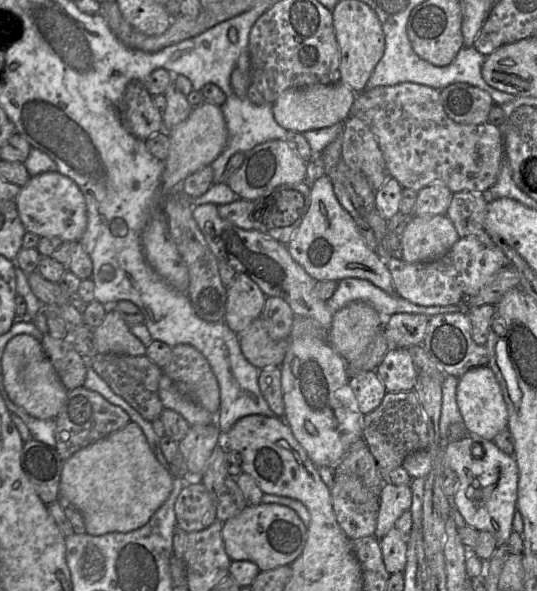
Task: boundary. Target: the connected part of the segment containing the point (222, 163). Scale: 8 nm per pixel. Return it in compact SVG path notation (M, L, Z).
M227 82L226 101L221 105L221 110L225 118L228 140L226 147L216 160L211 164L214 175L214 183L224 182L223 174L230 158L237 152L247 153L255 146L270 140L284 140L288 130L281 127L274 119L272 104L267 102L262 105L253 104L247 97L239 97L233 90L231 82Z

